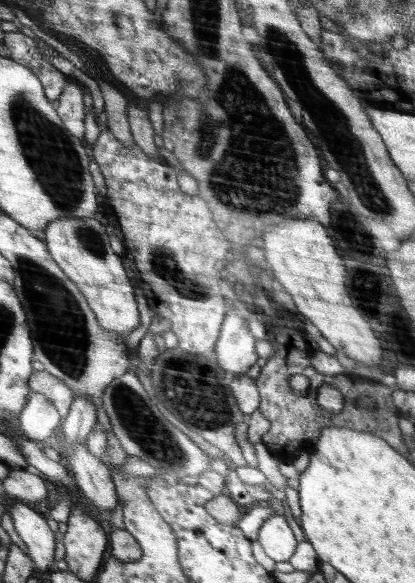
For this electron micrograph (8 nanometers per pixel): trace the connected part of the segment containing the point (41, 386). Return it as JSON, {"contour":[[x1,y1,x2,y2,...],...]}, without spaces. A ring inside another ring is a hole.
{"contour":[[43,370,33,374,30,384,33,392,46,395,56,405,64,420,68,418,72,405,77,398,68,382,53,375,50,371]]}

